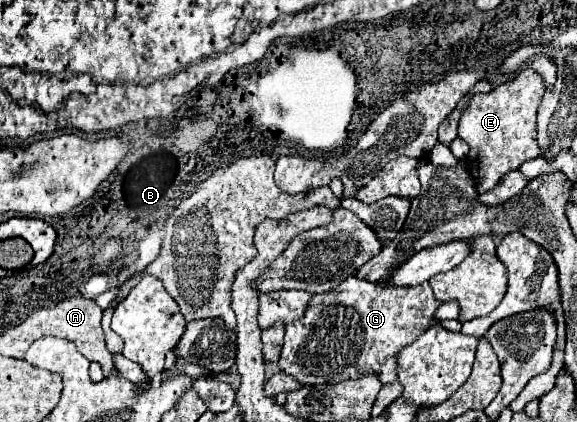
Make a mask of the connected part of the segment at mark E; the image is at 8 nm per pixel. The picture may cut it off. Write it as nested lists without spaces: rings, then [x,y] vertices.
[[[523,68],[513,80],[495,86],[489,94],[475,94],[471,98],[469,108],[459,120],[459,138],[471,146],[465,164],[479,194],[489,192],[501,176],[517,170],[523,162],[541,156],[535,120],[543,90],[543,78],[535,70]]]

